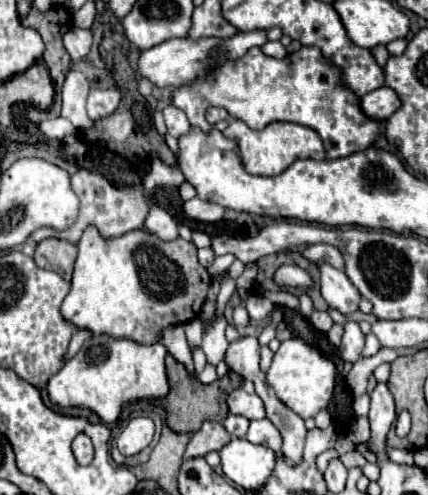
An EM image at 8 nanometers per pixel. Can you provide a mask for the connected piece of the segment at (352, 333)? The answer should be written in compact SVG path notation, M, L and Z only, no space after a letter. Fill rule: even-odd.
M355 321L345 323L343 343L341 343L341 347L339 347L339 351L341 351L341 359L343 359L343 361L357 363L357 361L361 359L363 343L365 343L365 337L363 337L363 333L361 333L359 325L357 325Z

